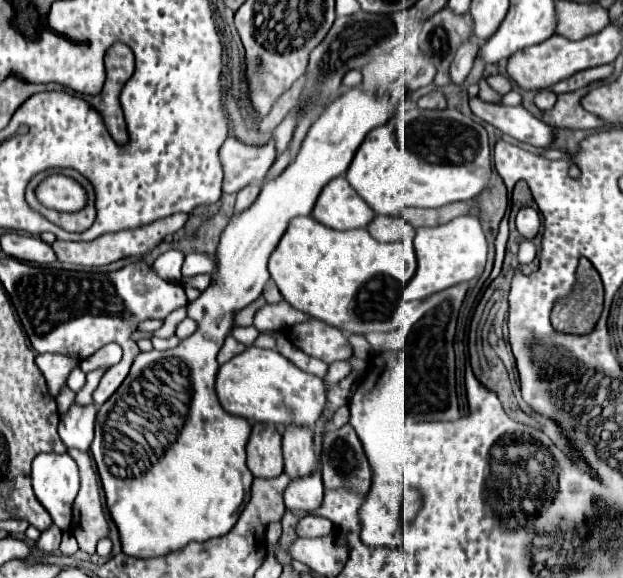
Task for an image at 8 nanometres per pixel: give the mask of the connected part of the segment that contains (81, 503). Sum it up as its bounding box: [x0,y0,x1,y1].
[67,450,107,554]

